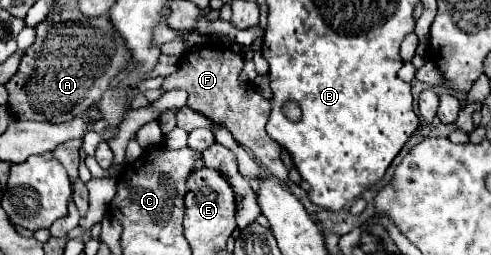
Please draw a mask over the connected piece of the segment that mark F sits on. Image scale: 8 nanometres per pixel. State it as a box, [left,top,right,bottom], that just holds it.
[162,47,294,185]

